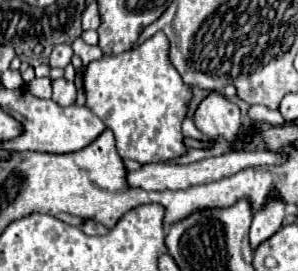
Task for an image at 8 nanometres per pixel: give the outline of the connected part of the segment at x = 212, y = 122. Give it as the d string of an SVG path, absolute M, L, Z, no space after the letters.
M209 92L193 114L195 126L213 140L233 140L241 128L241 114L237 104L223 94Z

